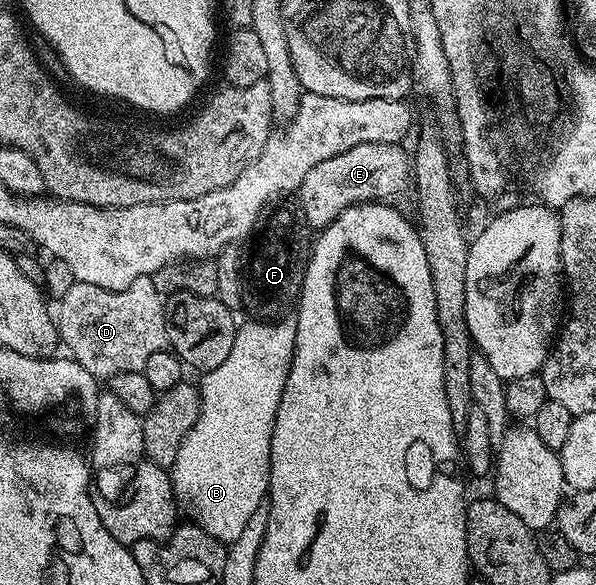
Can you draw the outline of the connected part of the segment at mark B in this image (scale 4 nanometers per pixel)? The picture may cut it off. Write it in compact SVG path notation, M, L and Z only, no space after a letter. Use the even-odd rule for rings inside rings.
M248 321L236 328L234 345L230 357L218 365L218 369L203 372L199 380L200 412L182 445L178 457L174 457L170 468L172 492L181 504L188 503L192 510L191 522L210 537L225 545L241 536L246 521L254 514L268 494L270 473L270 437L274 433L274 417L278 413L278 401L282 401L282 389L290 373L290 365L296 348L295 322Z

